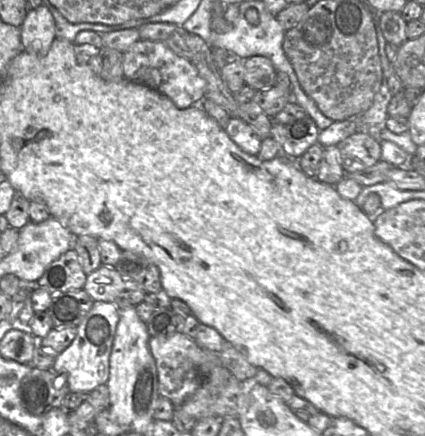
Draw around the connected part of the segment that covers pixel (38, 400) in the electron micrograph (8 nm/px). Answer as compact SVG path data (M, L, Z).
M32 367L25 375L19 389L24 407L34 415L61 407L69 392L64 375L59 375L52 369L42 370L37 367Z

